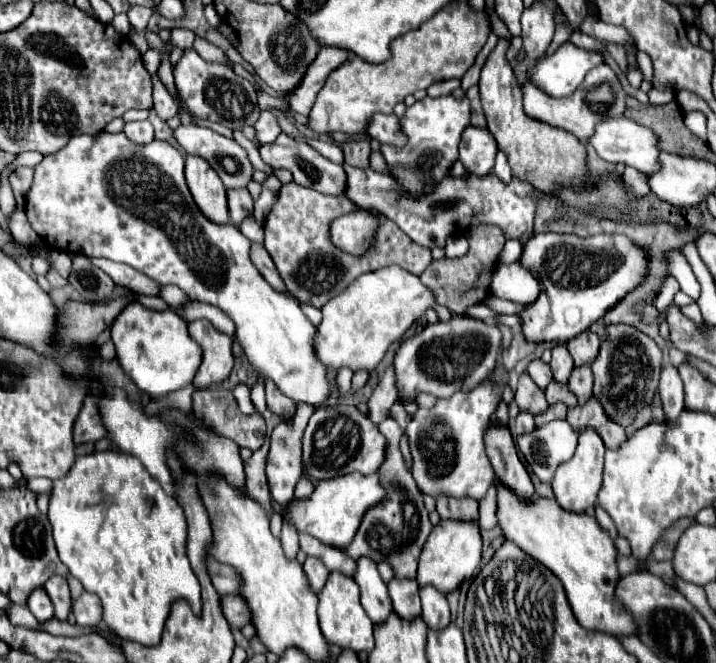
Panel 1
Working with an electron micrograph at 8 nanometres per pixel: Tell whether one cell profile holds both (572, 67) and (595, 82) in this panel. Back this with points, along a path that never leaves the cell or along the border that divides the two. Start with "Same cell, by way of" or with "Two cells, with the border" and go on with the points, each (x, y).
Two cells, with the border (529, 80), (537, 83), (546, 93), (554, 97), (567, 97), (576, 91), (584, 82), (586, 75), (594, 67), (605, 64)

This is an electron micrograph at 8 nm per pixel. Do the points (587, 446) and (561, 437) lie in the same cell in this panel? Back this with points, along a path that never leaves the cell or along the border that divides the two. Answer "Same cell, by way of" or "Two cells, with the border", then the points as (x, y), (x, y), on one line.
Two cells, with the border (551, 484), (558, 467), (569, 461), (571, 456), (574, 456), (579, 432)

